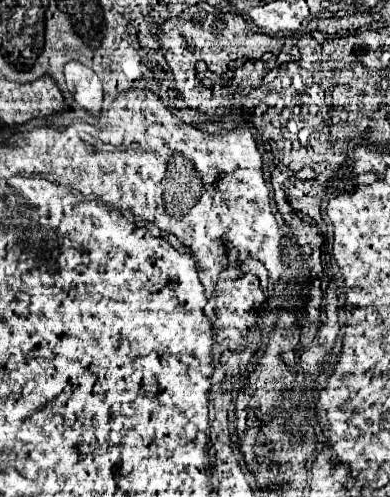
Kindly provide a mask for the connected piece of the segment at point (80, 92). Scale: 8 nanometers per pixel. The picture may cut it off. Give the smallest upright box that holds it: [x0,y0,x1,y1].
[64,61,102,115]

